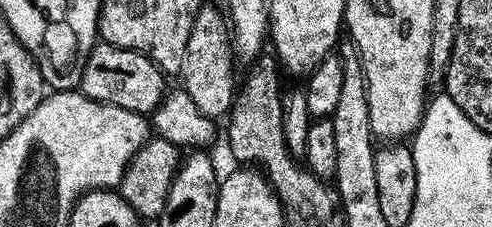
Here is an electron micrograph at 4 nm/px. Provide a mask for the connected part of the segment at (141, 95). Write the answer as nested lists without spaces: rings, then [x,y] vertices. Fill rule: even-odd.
[[[104,42],[89,54],[81,74],[82,95],[97,103],[110,104],[122,111],[150,113],[164,99],[166,77],[153,60],[141,52],[115,47]],[[165,79],[165,80],[164,80]]]

